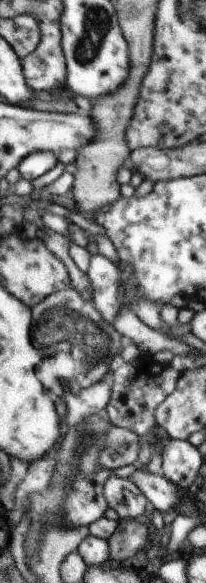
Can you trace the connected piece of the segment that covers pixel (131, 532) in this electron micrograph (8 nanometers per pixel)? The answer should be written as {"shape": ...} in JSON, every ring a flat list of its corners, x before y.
{"shape":[[121,521,115,532,108,538,109,560,125,562,129,558,135,560,135,554,142,551,145,544,149,543,149,530,145,524,132,521]]}

